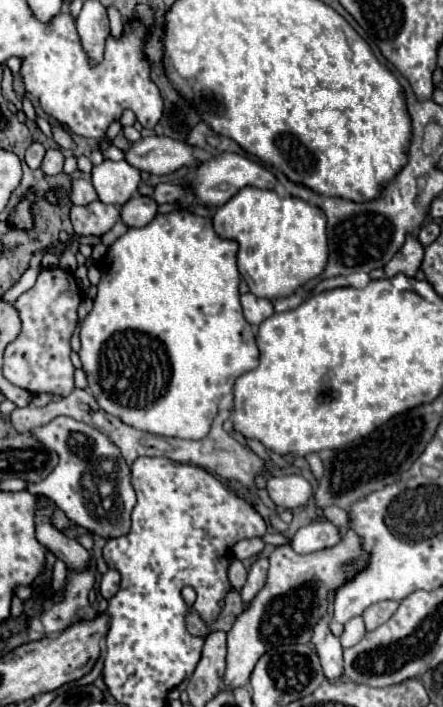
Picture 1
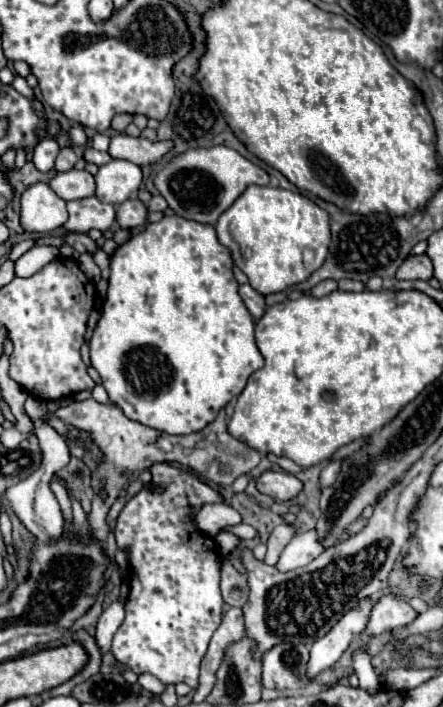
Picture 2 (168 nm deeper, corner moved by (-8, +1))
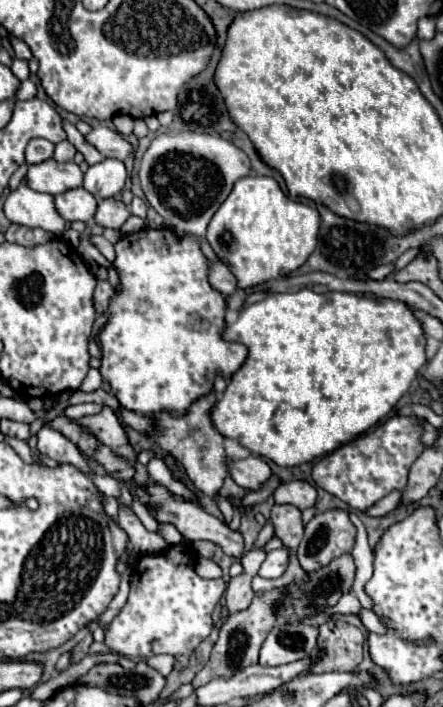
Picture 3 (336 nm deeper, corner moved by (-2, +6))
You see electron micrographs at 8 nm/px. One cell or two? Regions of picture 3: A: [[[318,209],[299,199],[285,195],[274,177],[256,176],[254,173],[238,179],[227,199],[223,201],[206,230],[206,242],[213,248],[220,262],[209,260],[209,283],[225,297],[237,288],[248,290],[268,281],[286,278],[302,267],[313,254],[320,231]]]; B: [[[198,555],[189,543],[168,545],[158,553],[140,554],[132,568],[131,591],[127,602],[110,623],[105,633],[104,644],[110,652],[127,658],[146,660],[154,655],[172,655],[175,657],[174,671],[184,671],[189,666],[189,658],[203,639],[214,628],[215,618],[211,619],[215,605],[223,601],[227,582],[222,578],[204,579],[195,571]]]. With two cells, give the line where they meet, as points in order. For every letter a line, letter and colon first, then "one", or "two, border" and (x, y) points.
A: two, border (220, 262), (236, 278), (238, 287)
B: one

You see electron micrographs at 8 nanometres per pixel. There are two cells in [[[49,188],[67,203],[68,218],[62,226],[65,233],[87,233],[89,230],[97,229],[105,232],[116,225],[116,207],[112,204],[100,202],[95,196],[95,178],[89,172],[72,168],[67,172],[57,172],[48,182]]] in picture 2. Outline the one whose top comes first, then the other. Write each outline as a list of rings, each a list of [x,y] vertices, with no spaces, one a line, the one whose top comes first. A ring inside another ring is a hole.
[[[72,168],[67,172],[57,172],[48,182],[49,188],[66,201],[81,200],[95,196],[95,178],[89,172]]]
[[[96,196],[70,200],[66,207],[68,218],[62,226],[65,233],[87,233],[94,228],[105,232],[116,225],[116,207],[100,202]]]

